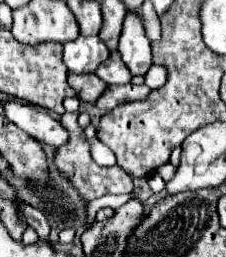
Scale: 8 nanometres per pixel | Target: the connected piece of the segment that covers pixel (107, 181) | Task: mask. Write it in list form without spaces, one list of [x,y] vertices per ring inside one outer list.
[[[65,113],[59,119],[59,123],[63,123],[63,127],[69,131],[69,141],[55,149],[55,165],[57,165],[59,173],[65,179],[69,179],[69,183],[77,189],[79,197],[85,203],[89,203],[89,201],[93,201],[97,197],[103,197],[107,193],[131,193],[133,191],[133,181],[125,171],[121,171],[121,167],[117,167],[117,165],[115,167],[99,167],[91,159],[89,143],[87,143],[87,139],[83,135],[83,129],[77,123],[77,117],[79,117],[79,113]]]

